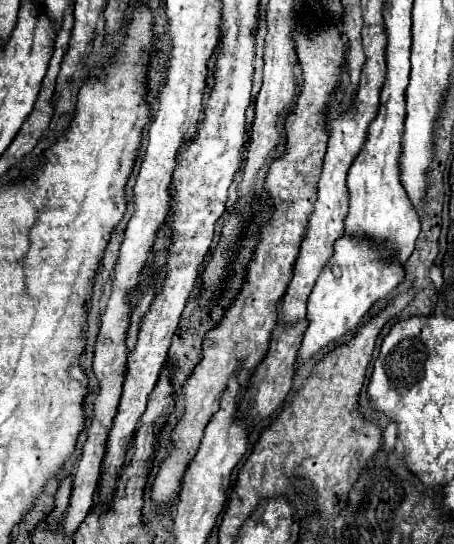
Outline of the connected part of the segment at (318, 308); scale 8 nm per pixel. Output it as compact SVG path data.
M340 236L334 242L334 254L326 262L316 280L316 286L308 298L308 328L298 352L298 364L306 362L320 348L330 342L340 340L348 330L356 328L360 318L370 310L370 306L388 296L400 282L404 280L404 268L396 268L396 264L380 264L376 256L376 248L368 248L368 244L356 244L356 240L348 240L348 236Z

